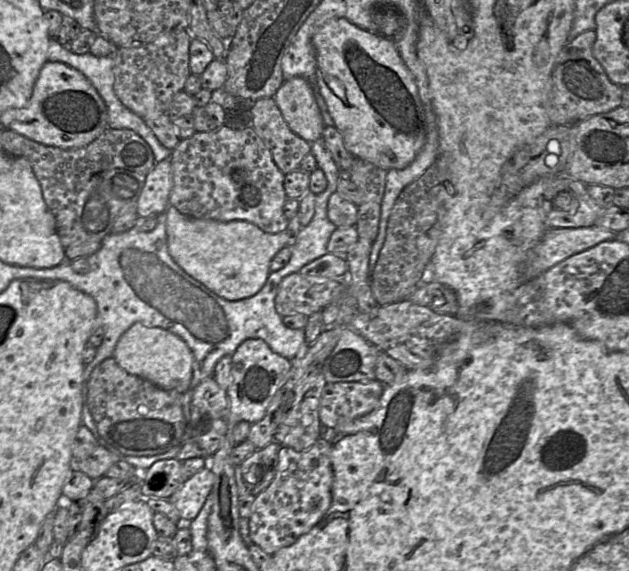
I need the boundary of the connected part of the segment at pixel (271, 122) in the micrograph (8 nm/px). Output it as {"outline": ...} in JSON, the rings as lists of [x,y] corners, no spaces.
{"outline":[[[274,97],[253,102],[250,125],[271,152],[274,163],[285,175],[298,169],[302,159],[311,151],[311,144],[289,128]]]}

